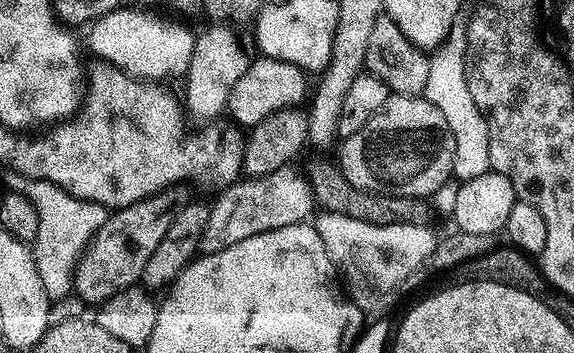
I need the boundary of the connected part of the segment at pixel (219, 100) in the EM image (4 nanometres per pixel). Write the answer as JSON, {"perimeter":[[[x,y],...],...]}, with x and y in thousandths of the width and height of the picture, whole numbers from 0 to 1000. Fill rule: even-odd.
{"perimeter":[[[364,71],[352,99],[345,96],[336,116],[336,147],[329,193],[319,204],[322,224],[322,280],[319,269],[319,303],[336,337],[345,337],[350,354],[366,343],[378,343],[387,323],[394,323],[402,252],[430,207],[437,167],[427,159],[427,144],[420,136],[420,122],[413,113],[413,99],[404,74],[399,71]]]}

